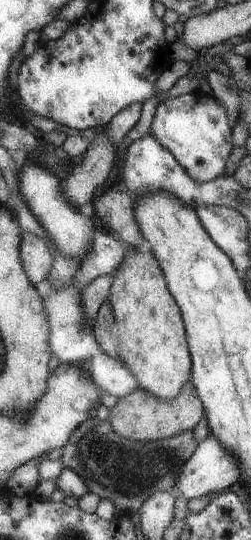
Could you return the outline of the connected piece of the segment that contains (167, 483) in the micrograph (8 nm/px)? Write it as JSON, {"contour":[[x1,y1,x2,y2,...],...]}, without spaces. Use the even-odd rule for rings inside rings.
{"contour":[[91,417,75,430,69,445,63,449,61,459,67,468,77,470,86,479,90,489,100,498,109,498,116,512,137,512,140,505,156,491,173,492,181,467,193,455,197,446,191,430,150,442,127,441,113,431,109,420,100,421,97,417]]}

